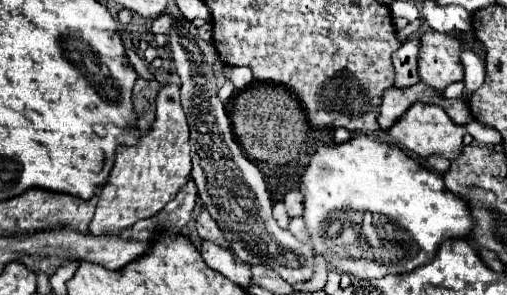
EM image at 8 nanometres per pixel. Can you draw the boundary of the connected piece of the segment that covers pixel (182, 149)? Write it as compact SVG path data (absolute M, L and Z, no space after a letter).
M165 85L161 87L157 95L157 117L153 123L153 129L149 133L143 133L139 143L135 147L119 147L117 159L113 165L113 171L109 175L109 183L99 191L99 201L95 209L95 217L89 225L91 235L121 235L123 229L133 227L139 219L147 219L157 215L183 187L191 173L191 145L189 145L189 125L185 119L185 113L179 103L179 87L177 85Z

